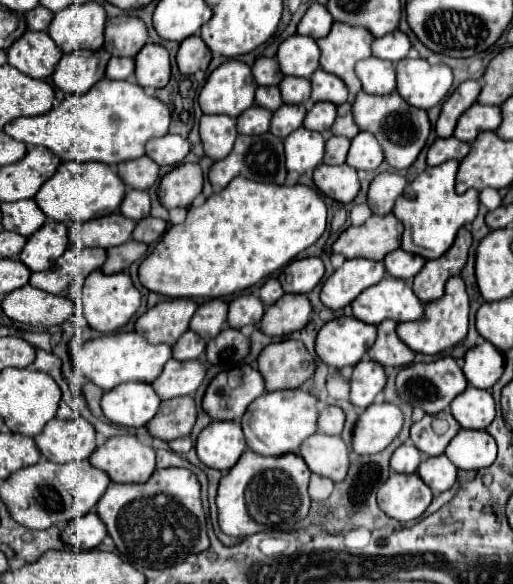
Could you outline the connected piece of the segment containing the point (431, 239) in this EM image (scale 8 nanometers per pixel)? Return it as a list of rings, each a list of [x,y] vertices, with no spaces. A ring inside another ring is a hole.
[[[444,161],[438,167],[426,167],[404,189],[404,195],[400,195],[394,207],[394,215],[404,223],[404,235],[402,235],[404,251],[422,255],[424,259],[438,259],[450,249],[458,229],[476,219],[480,193],[476,189],[468,189],[464,195],[458,195],[454,191],[456,173],[458,173],[458,161]]]

